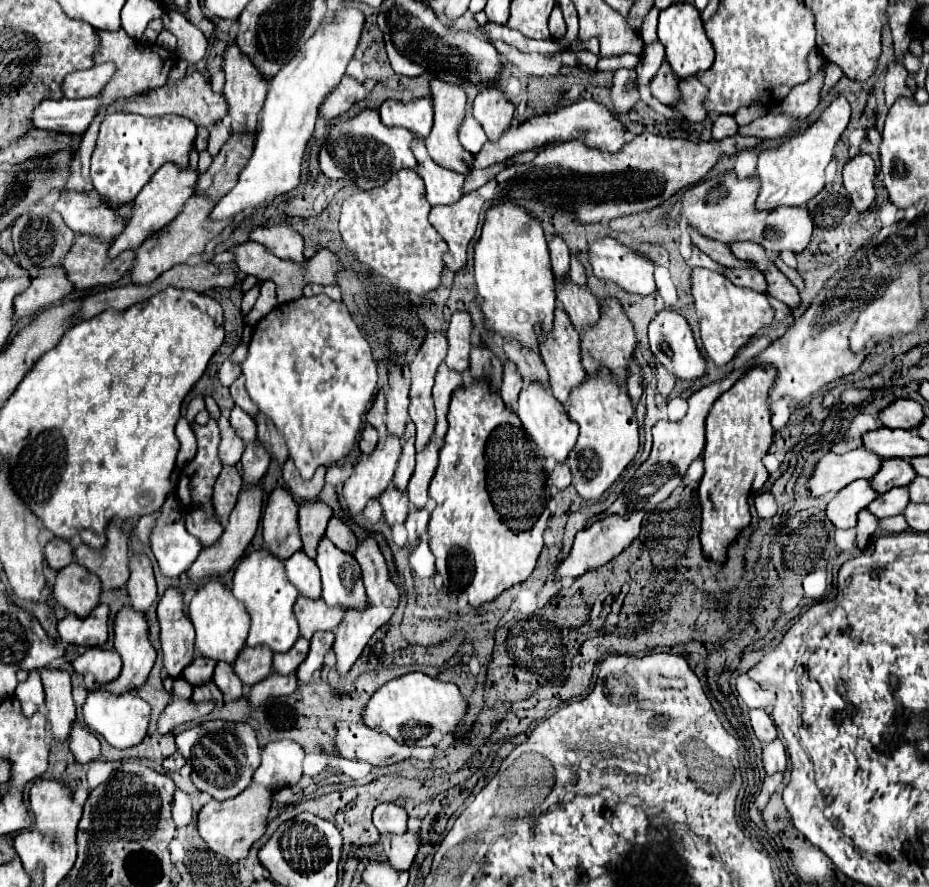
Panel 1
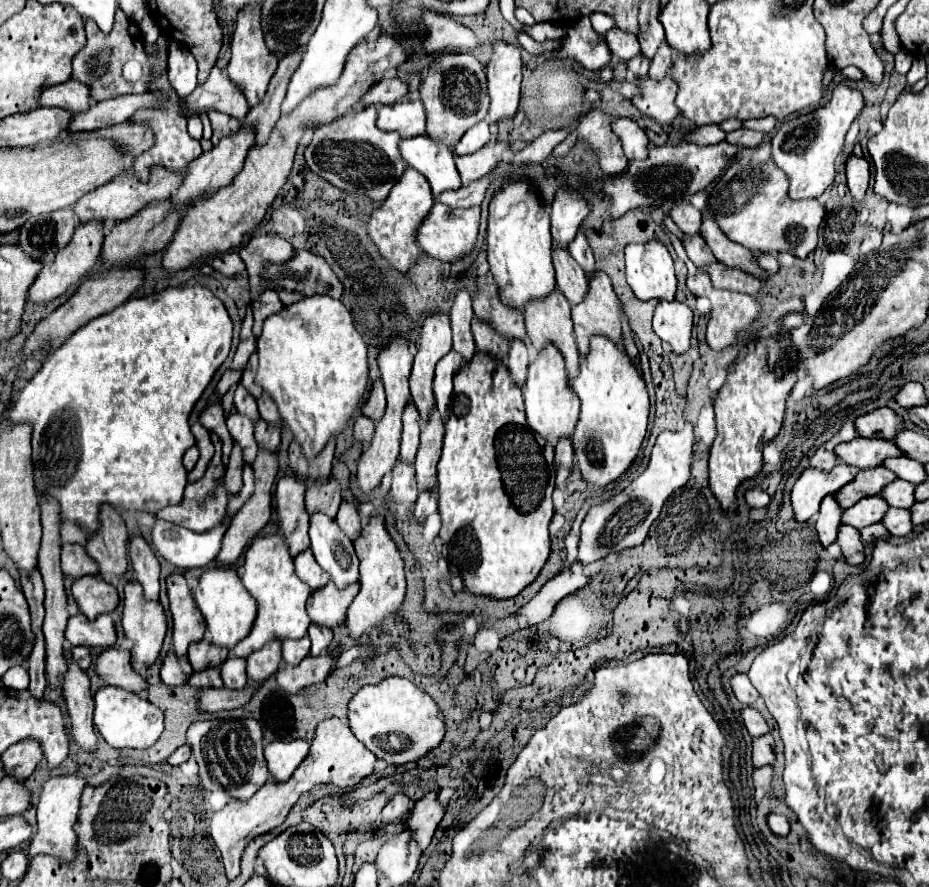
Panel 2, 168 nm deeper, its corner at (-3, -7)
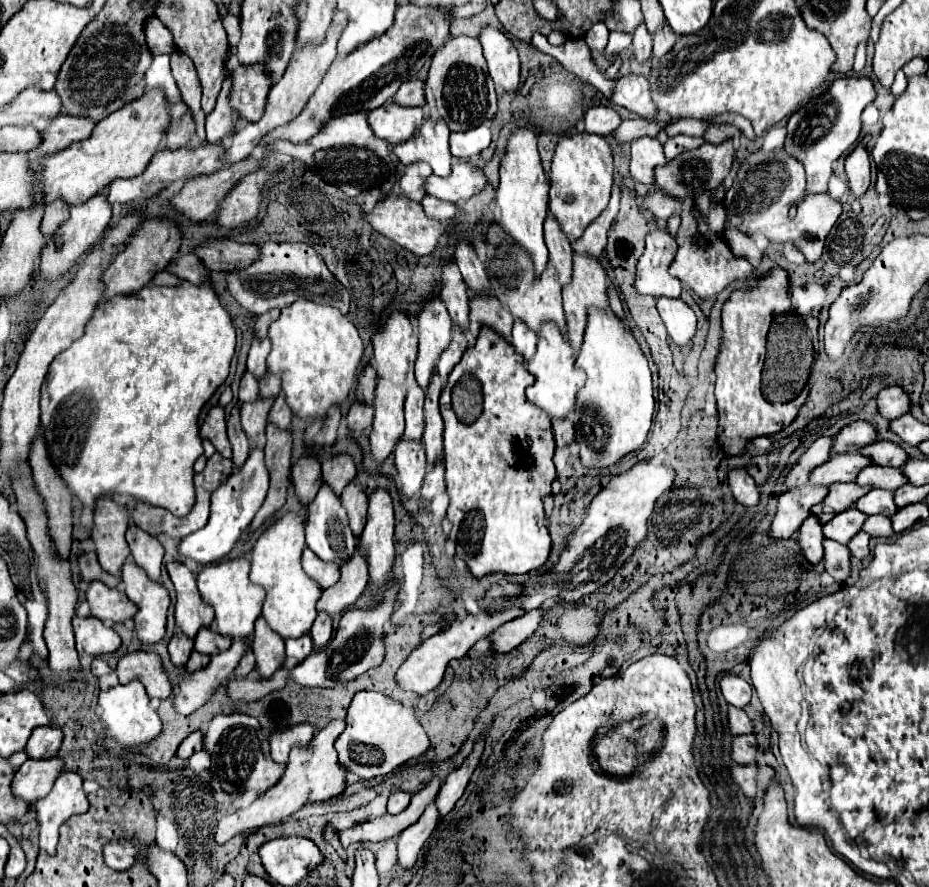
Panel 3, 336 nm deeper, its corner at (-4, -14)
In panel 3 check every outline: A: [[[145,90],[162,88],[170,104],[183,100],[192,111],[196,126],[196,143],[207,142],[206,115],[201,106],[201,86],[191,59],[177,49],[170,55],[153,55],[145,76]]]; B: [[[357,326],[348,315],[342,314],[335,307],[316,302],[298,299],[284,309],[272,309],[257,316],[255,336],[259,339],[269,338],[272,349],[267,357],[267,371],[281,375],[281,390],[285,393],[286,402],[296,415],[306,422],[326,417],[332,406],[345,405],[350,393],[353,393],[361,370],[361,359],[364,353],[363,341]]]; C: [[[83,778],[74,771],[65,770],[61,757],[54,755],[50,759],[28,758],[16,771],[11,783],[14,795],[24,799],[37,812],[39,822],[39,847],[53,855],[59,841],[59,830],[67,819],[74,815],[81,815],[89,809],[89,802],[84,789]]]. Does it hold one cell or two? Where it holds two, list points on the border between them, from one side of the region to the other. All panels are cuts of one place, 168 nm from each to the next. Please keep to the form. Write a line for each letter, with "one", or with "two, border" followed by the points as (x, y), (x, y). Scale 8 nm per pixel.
A: two, border (170, 55), (170, 71), (181, 99)
B: two, border (281, 310), (277, 318), (268, 327), (267, 337)
C: two, border (65, 770), (55, 779), (50, 790), (32, 805)

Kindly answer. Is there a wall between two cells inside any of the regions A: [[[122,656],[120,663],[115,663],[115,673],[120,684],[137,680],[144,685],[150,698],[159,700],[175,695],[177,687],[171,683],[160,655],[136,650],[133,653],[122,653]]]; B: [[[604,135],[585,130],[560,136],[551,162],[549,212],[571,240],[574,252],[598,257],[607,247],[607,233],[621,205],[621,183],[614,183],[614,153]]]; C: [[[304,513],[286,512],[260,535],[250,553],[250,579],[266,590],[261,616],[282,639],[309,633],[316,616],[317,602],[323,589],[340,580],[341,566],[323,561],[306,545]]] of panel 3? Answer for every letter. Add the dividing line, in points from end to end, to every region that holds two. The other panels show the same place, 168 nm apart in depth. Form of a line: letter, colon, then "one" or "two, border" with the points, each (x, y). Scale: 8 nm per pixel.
A: one
B: two, border (614, 183), (605, 207), (585, 228), (581, 235), (571, 242)
C: two, border (306, 546), (302, 551), (300, 564), (323, 588)

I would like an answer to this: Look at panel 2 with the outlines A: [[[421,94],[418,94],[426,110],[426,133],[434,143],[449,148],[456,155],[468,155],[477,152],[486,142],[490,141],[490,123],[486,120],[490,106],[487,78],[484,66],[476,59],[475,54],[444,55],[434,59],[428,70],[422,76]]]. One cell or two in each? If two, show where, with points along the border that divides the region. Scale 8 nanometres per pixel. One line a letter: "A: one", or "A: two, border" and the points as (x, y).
A: two, border (485, 119), (483, 118), (475, 123), (458, 140), (453, 147), (453, 151), (456, 154)

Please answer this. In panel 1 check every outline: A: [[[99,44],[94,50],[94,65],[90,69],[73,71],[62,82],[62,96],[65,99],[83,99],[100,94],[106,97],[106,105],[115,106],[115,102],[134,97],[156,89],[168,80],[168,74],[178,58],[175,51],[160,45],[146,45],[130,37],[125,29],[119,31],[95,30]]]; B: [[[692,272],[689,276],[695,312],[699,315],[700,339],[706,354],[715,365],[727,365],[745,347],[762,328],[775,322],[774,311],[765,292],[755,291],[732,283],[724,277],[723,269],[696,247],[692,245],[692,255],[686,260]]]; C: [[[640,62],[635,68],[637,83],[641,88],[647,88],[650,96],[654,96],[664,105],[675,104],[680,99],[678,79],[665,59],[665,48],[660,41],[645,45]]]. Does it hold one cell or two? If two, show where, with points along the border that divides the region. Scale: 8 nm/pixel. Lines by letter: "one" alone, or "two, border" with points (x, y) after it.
A: two, border (95, 64), (109, 61), (114, 67), (113, 75), (105, 83), (102, 90)
B: two, border (692, 268), (707, 267), (721, 273)
C: two, border (664, 57), (660, 67), (649, 81), (647, 88)

